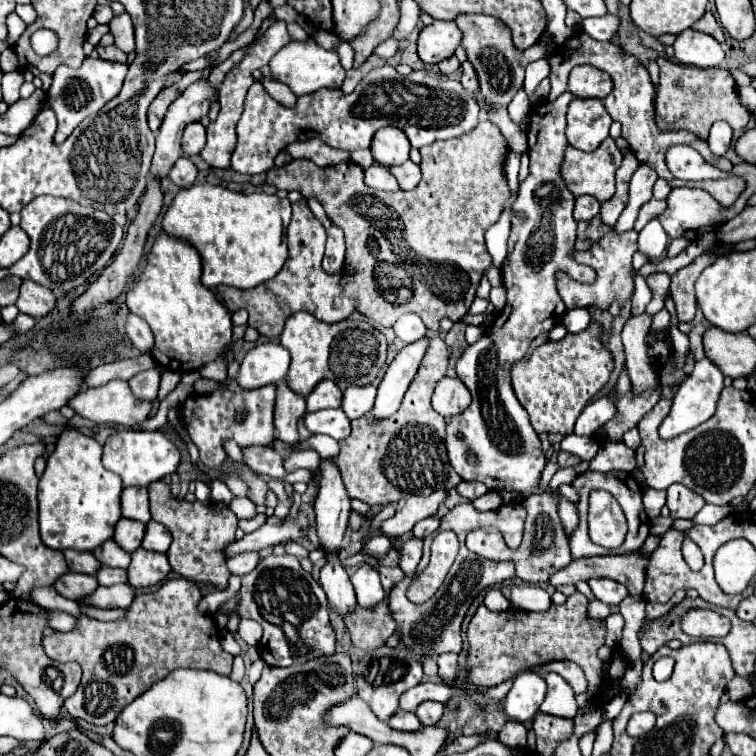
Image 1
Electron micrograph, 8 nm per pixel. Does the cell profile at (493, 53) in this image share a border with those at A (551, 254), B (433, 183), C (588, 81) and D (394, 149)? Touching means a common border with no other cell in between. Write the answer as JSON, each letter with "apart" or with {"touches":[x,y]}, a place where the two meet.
{"A":{"touches":[527,142]},"B":{"touches":[500,132]},"C":"apart","D":"apart"}

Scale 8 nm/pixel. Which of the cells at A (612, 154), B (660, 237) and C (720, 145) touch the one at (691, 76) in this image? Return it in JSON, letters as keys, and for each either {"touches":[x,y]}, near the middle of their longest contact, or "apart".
{"A":"apart","B":"apart","C":{"touches":[716,122]}}

